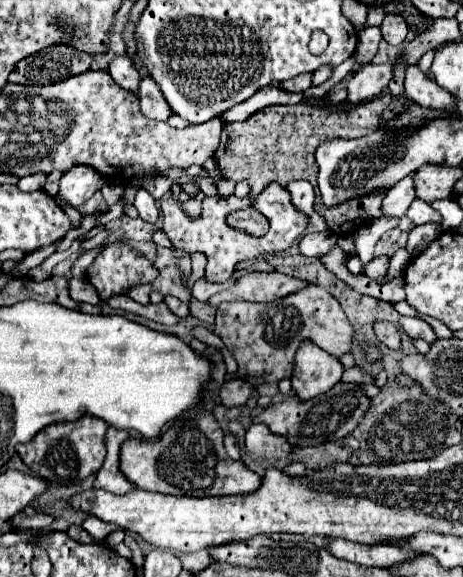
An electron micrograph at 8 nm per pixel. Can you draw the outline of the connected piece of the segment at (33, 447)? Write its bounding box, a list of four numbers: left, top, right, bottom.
[17,415,107,485]

